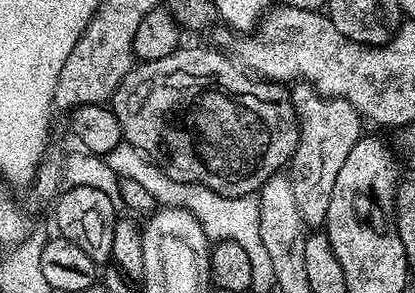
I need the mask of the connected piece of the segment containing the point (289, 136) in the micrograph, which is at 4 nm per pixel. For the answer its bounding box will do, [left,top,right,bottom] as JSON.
[110,46,300,199]

